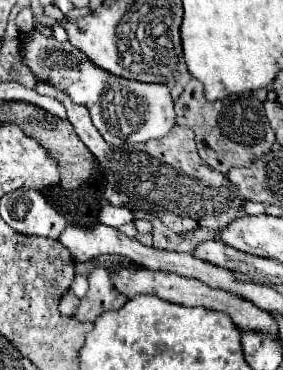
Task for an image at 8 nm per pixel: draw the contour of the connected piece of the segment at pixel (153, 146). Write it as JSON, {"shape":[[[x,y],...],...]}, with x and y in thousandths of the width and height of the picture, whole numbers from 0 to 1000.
{"shape":[[[141,224],[127,246],[141,257],[177,257],[205,268],[233,289],[240,327],[254,332],[269,365],[339,430],[389,430],[389,468],[375,473],[367,505],[367,538],[389,554],[445,554],[452,565],[523,570],[629,635],[678,630],[693,619],[756,619],[770,630],[799,619],[820,597],[834,597],[848,581],[869,581],[869,543],[848,532],[841,505],[827,505],[827,495],[813,495],[799,473],[756,462],[749,451],[735,451],[735,441],[707,430],[678,349],[622,338],[572,376],[445,397],[438,419],[431,397],[382,392],[360,376],[360,365],[325,338],[311,295],[297,284],[269,284],[254,268],[240,268],[226,246],[163,224]]]}

